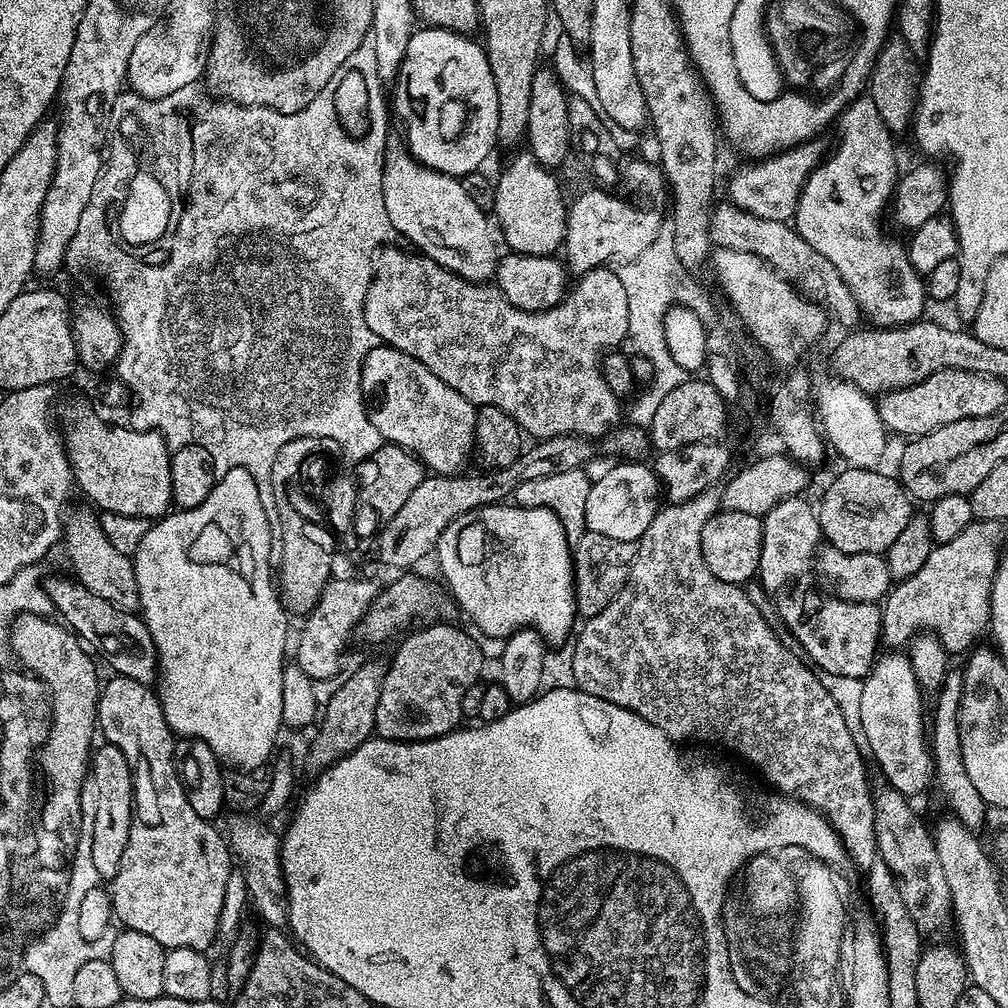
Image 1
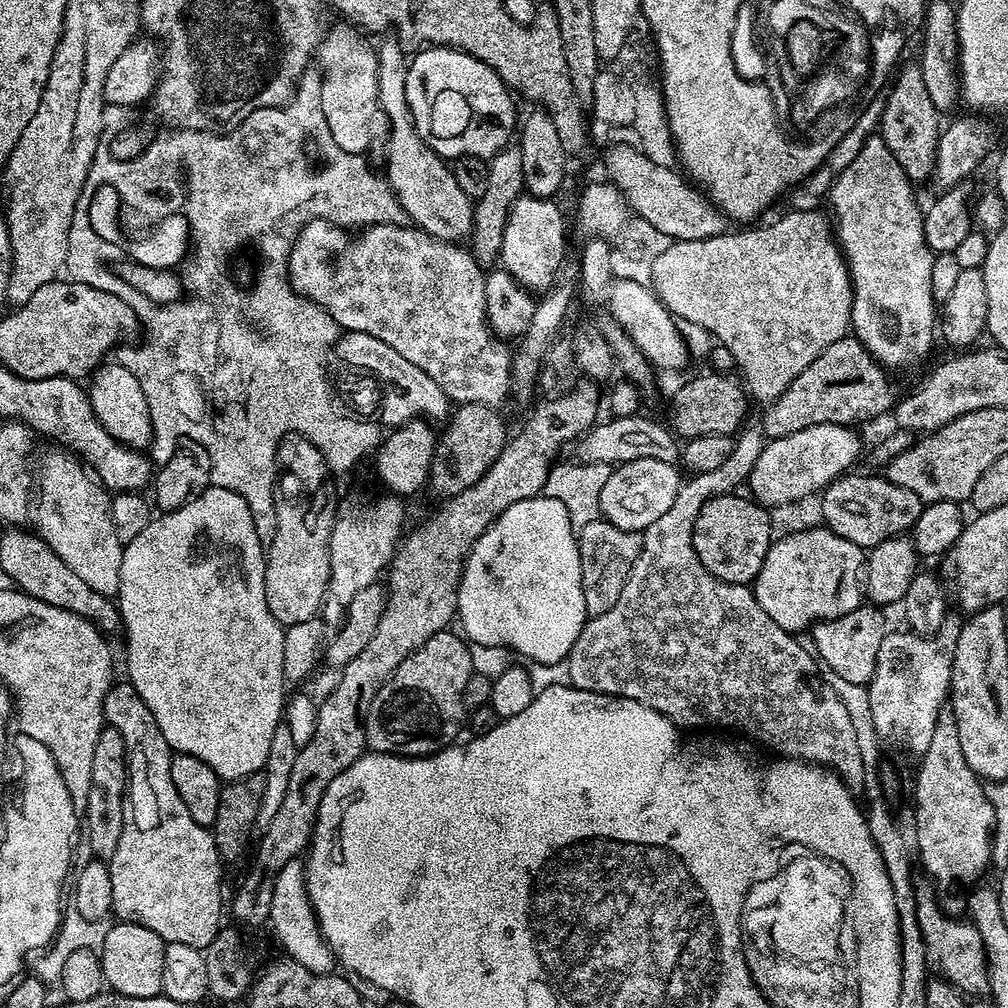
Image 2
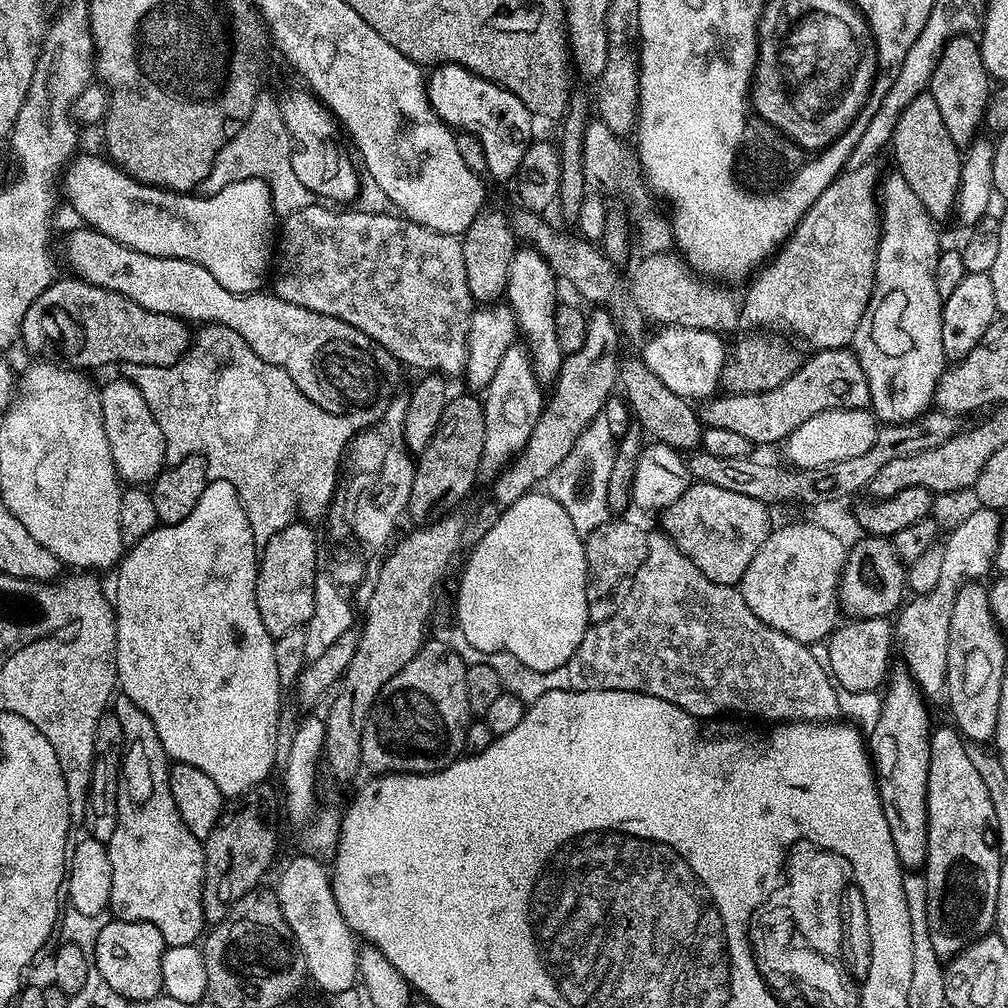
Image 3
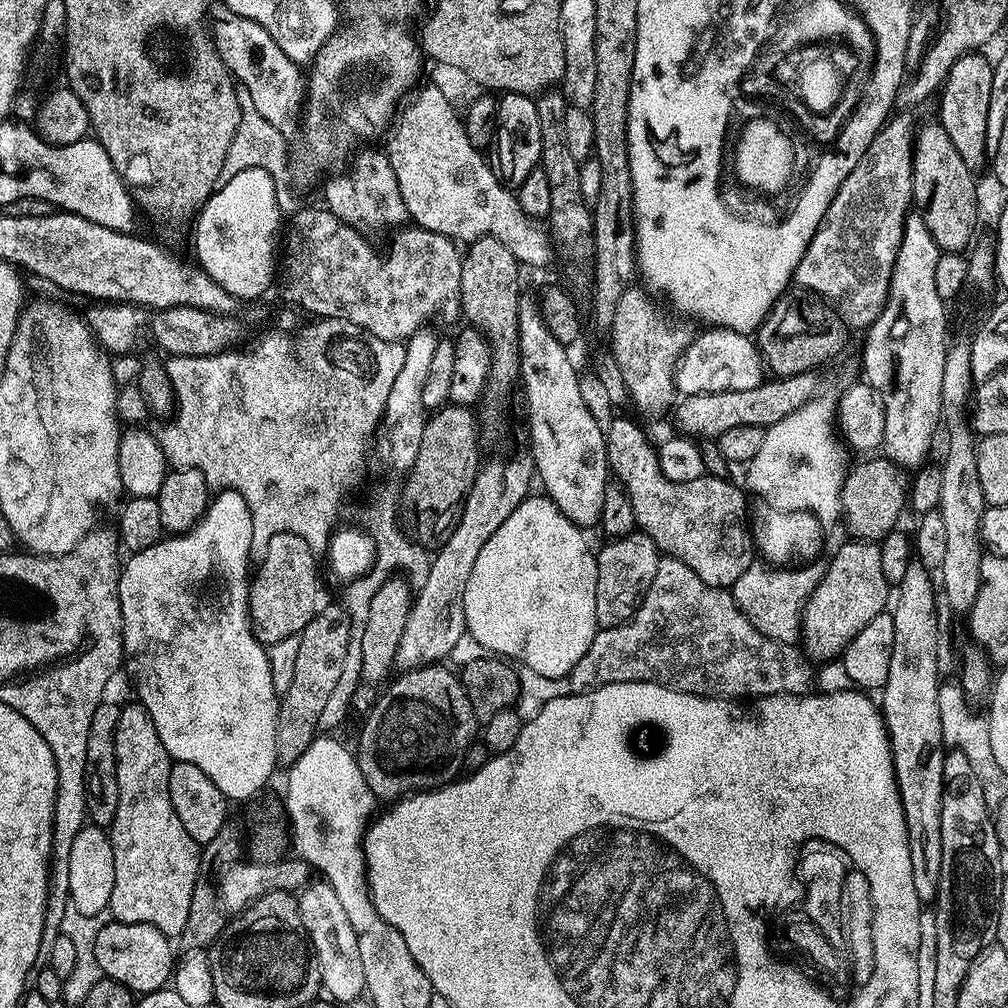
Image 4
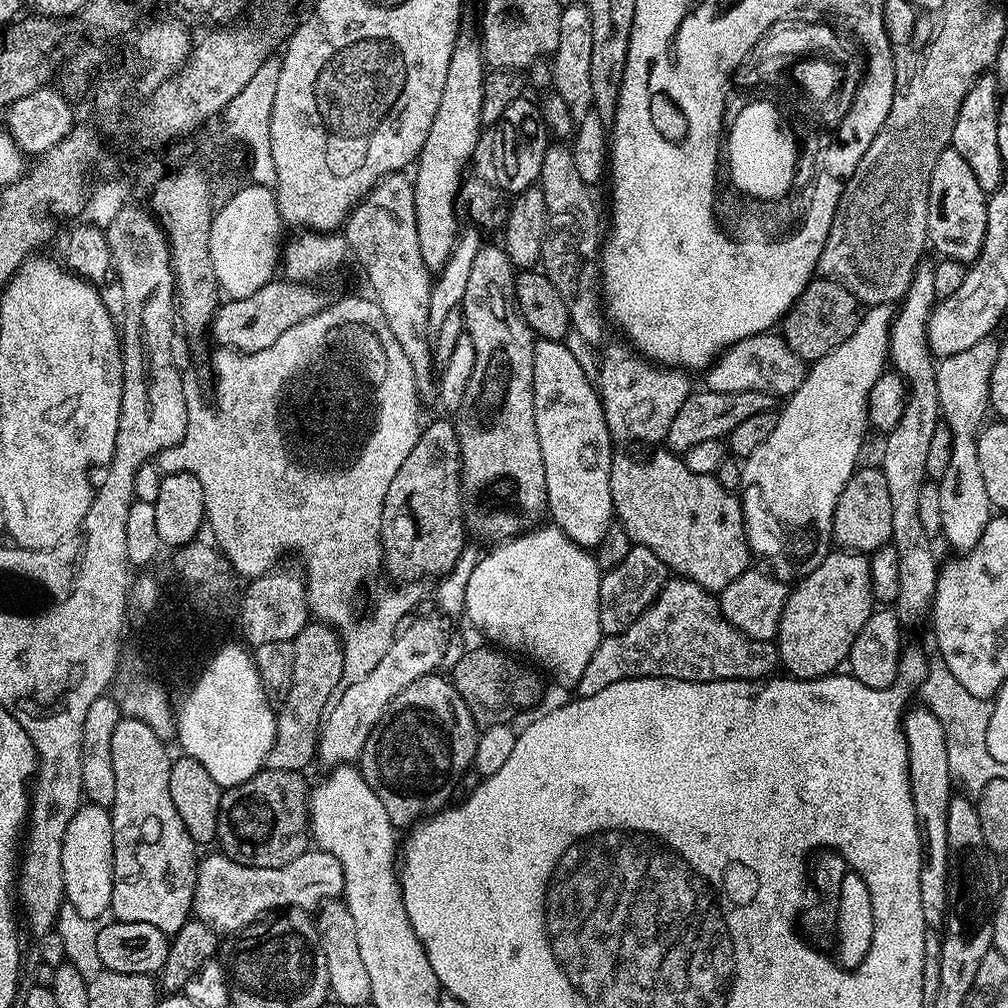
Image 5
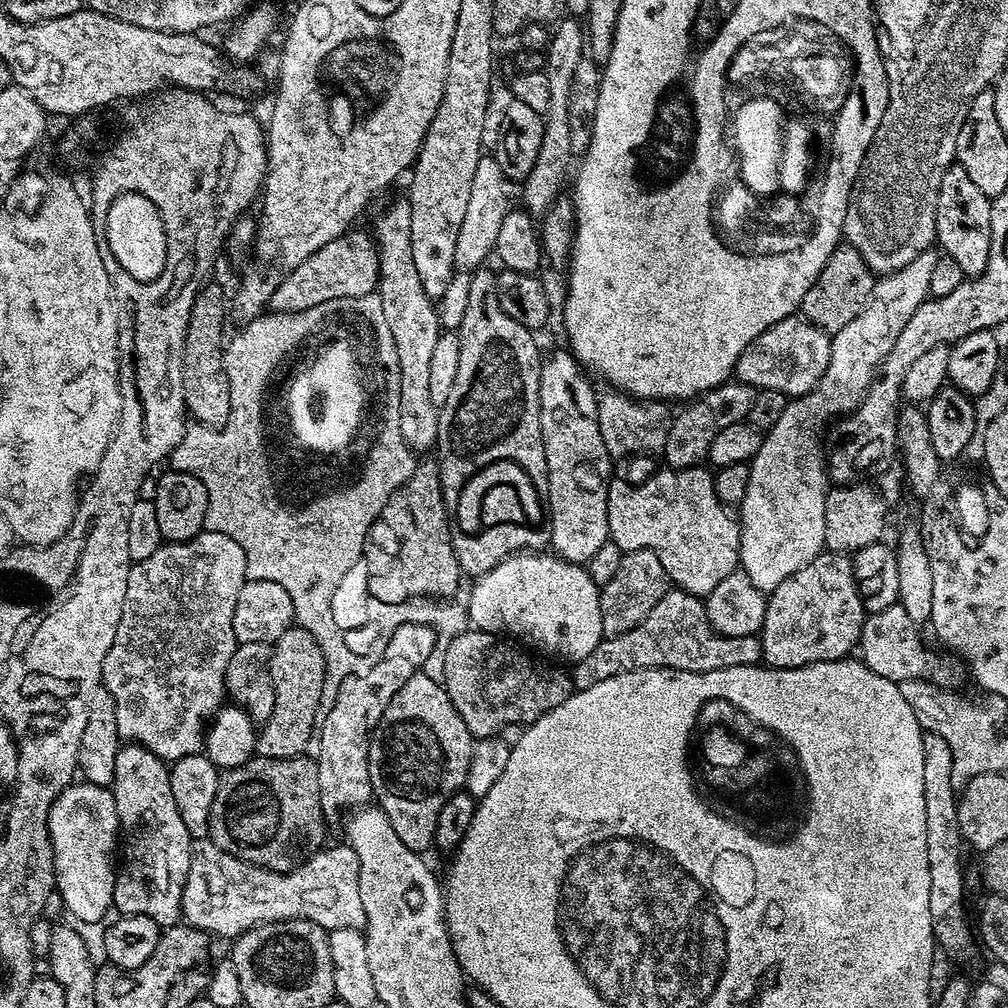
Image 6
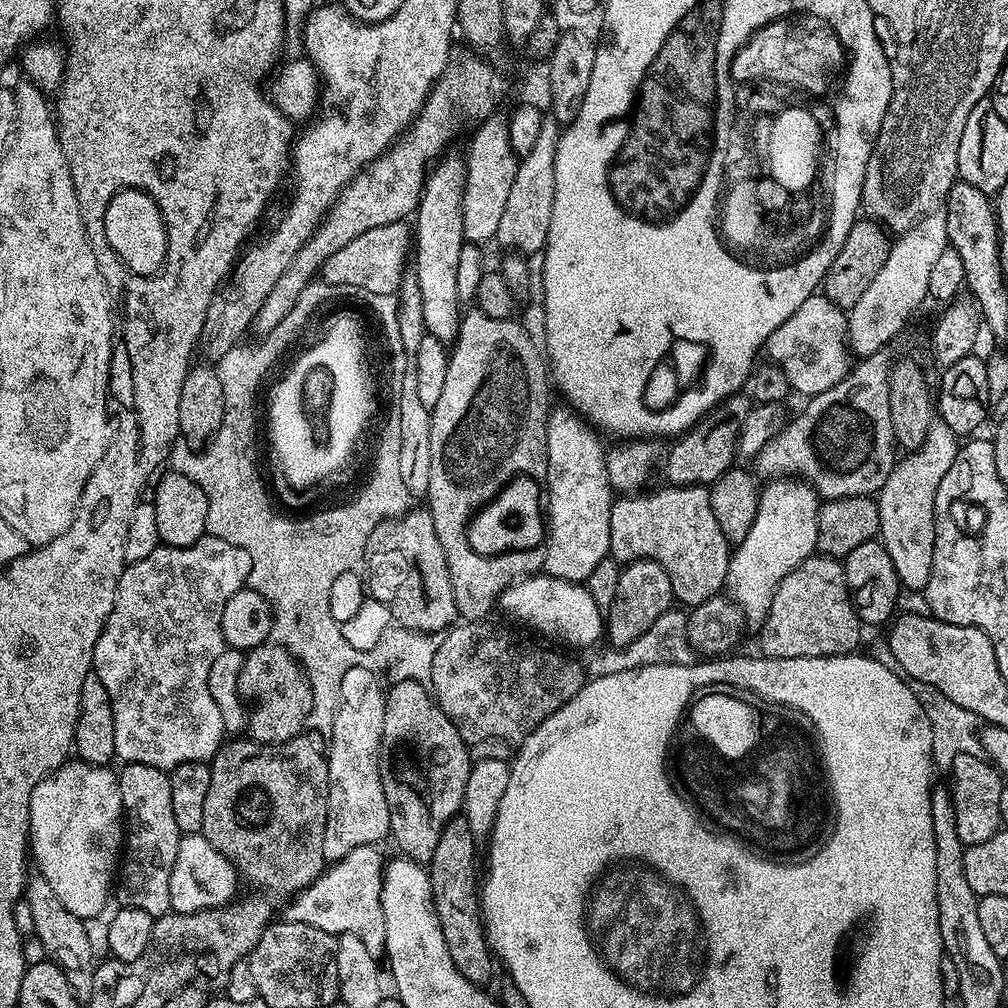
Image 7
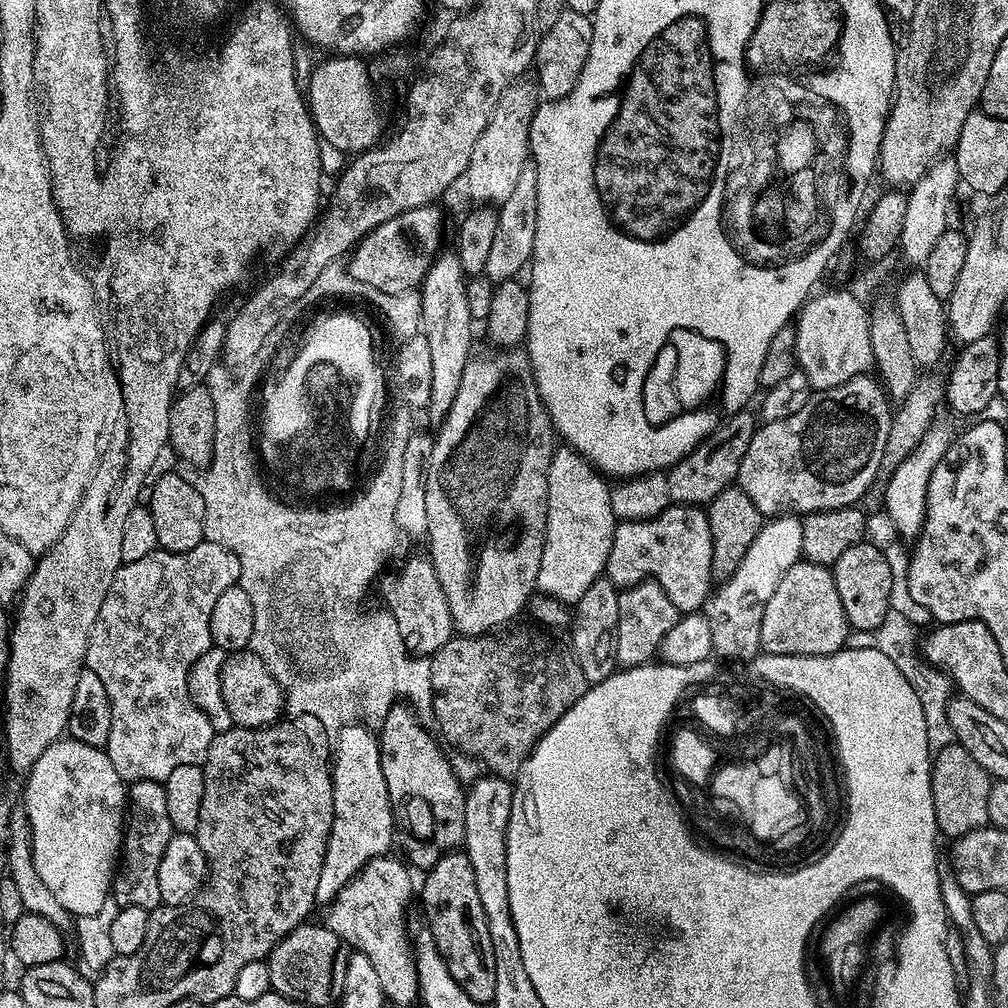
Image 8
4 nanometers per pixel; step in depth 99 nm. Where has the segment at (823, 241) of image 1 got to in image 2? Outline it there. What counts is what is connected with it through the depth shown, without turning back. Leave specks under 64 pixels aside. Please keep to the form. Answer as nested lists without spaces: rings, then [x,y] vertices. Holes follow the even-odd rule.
[[[879,134],[869,136],[858,150],[858,158],[842,170],[842,174],[828,191],[827,203],[832,203],[836,239],[848,261],[852,275],[852,327],[856,339],[870,350],[875,360],[885,369],[912,368],[928,356],[932,348],[932,335],[938,332],[938,305],[930,294],[930,266],[934,253],[926,246],[922,204],[916,201],[913,181],[898,166],[898,158],[890,154]]]

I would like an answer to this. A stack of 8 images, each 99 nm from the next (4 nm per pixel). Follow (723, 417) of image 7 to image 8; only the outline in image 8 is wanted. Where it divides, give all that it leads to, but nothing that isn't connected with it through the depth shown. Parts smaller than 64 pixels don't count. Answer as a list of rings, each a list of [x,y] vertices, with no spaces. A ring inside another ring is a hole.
[[[748,410],[733,412],[720,421],[711,434],[688,455],[667,469],[672,504],[707,506],[722,490],[733,487],[742,458],[750,446],[758,427],[758,420]],[[753,416],[753,417],[752,417]]]

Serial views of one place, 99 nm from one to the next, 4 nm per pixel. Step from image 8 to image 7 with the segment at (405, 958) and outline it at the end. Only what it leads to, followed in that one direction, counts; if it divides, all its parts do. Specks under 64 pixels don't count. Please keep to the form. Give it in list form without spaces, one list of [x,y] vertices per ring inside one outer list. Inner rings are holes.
[[[367,844],[350,850],[346,858],[325,867],[318,879],[287,905],[287,919],[318,926],[318,930],[333,934],[354,934],[362,938],[362,943],[372,956],[383,957],[386,922],[382,914],[382,886],[386,860],[380,857],[380,850],[379,847]]]

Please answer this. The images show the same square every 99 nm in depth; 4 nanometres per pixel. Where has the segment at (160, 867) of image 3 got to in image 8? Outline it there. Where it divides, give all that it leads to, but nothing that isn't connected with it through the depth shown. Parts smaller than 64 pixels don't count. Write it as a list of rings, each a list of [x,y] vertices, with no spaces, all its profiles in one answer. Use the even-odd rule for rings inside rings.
[[[133,780],[127,793],[127,828],[110,896],[121,908],[142,906],[151,910],[159,908],[162,903],[158,886],[158,866],[162,866],[162,856],[166,854],[166,846],[174,834],[174,829],[170,814],[166,812],[166,790],[161,781]]]

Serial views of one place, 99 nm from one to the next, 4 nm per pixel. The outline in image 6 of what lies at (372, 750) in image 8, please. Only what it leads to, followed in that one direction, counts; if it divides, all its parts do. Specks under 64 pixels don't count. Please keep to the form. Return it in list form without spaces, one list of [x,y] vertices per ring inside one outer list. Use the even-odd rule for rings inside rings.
[[[406,624],[398,626],[392,635],[387,637],[388,652],[373,668],[365,670],[361,676],[348,676],[340,685],[335,685],[338,694],[335,709],[322,717],[318,724],[318,744],[320,753],[315,753],[314,759],[318,766],[318,786],[320,787],[320,801],[325,813],[340,812],[343,808],[352,808],[355,804],[364,806],[373,799],[370,770],[368,769],[368,741],[372,738],[372,731],[382,718],[386,706],[390,706],[390,698],[406,686],[406,682],[423,669],[424,663],[434,650],[437,639],[434,630],[425,624]]]

